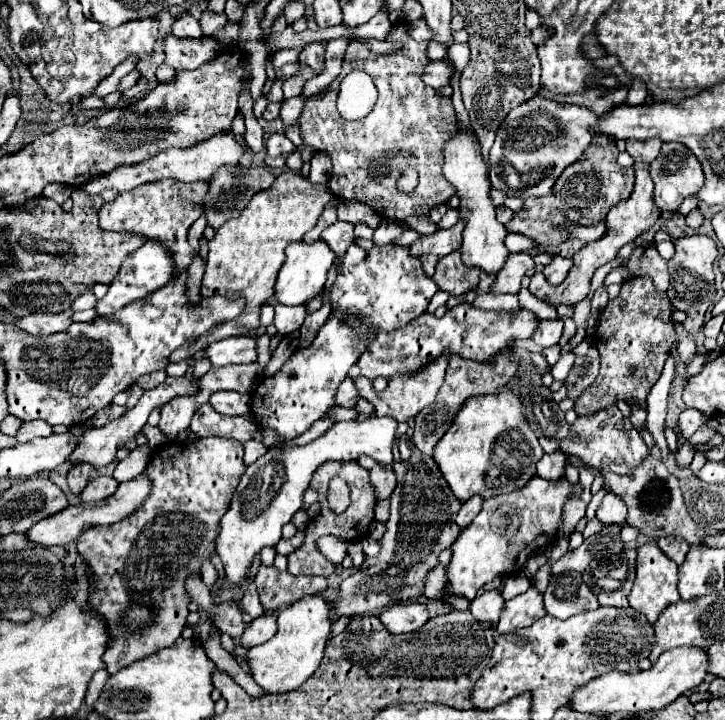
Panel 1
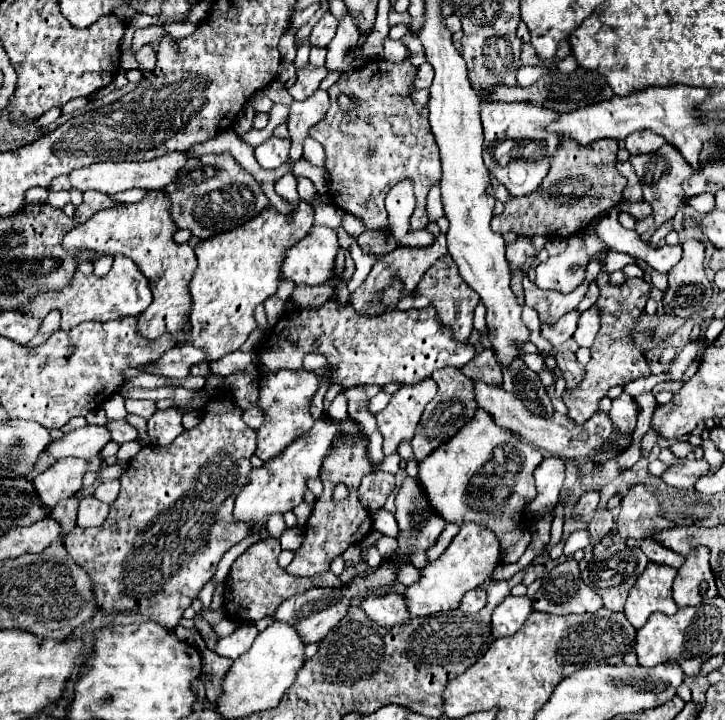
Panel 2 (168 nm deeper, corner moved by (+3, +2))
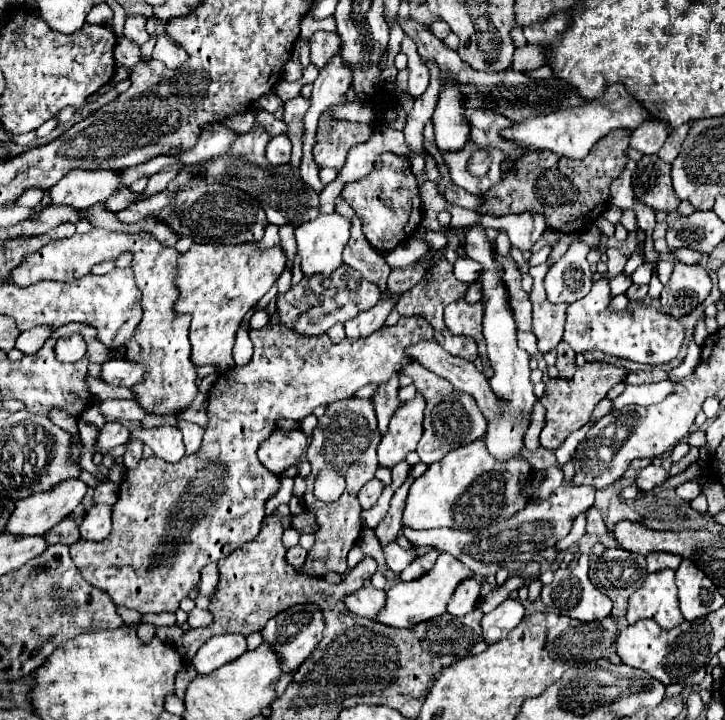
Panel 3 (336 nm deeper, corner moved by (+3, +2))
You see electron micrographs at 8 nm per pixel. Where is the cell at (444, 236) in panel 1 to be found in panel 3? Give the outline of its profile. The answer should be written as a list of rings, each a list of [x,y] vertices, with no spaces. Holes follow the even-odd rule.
[[[381,293],[381,301],[379,305],[375,305],[373,309],[367,309],[365,313],[359,313],[357,317],[349,319],[345,323],[345,333],[349,339],[359,339],[359,337],[367,337],[373,331],[381,329],[385,325],[387,315],[391,313],[391,309],[395,307],[395,299],[391,293]]]

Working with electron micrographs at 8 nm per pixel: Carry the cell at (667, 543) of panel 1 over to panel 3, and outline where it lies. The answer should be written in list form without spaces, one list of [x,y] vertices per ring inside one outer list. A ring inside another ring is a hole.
[[[649,553],[647,557],[647,571],[653,573],[653,571],[661,571],[661,569],[677,569],[681,565],[681,557],[677,555],[671,555],[671,553]]]

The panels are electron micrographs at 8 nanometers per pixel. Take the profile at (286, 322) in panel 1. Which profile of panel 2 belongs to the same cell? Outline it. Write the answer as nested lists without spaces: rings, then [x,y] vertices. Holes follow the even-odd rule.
[[[353,241],[351,244],[351,257],[355,264],[355,272],[352,278],[347,282],[347,289],[349,293],[353,293],[357,288],[359,288],[367,276],[369,275],[373,265],[382,257],[375,256],[373,254],[365,255],[363,254],[357,241]]]

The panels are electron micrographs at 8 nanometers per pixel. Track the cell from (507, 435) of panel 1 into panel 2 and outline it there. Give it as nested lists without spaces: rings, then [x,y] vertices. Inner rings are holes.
[[[477,409],[473,421],[469,421],[469,425],[465,425],[465,429],[457,433],[457,437],[451,437],[445,445],[441,445],[441,449],[437,449],[437,453],[433,453],[433,457],[427,457],[425,461],[419,463],[417,481],[425,491],[433,513],[443,517],[447,523],[455,523],[455,525],[477,523],[487,527],[489,531],[495,533],[505,553],[509,547],[519,543],[523,509],[535,497],[533,471],[541,461],[543,461],[543,453],[539,449],[533,449],[531,445],[525,445],[519,437],[513,437],[513,433],[503,431],[501,427],[495,425],[489,413],[485,413],[483,409]]]

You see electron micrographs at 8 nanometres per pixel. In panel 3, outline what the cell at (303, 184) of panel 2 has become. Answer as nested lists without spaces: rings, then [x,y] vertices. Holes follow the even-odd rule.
[[[295,97],[295,99],[289,99],[285,103],[285,115],[283,115],[283,121],[289,125],[289,139],[293,143],[293,153],[291,153],[291,165],[299,169],[299,163],[301,163],[301,135],[303,135],[303,117],[309,109],[309,99],[307,97]]]

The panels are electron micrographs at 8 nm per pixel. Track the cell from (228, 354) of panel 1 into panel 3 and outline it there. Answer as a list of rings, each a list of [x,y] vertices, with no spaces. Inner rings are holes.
[[[125,359],[107,361],[101,369],[101,377],[107,383],[125,385],[125,387],[137,385],[137,381],[141,381],[141,373],[145,373],[145,369],[141,369],[141,365],[133,365],[133,361],[125,361]]]

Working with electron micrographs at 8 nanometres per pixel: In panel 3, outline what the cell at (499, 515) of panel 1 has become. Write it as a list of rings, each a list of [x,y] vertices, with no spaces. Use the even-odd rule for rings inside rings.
[[[441,553],[437,563],[429,573],[425,573],[425,577],[417,577],[413,581],[401,581],[387,591],[387,603],[377,615],[377,621],[391,627],[413,627],[421,621],[443,615],[447,611],[449,597],[453,597],[457,585],[461,585],[461,581],[471,577],[473,577],[473,571],[461,565],[461,561],[457,561],[451,553]]]

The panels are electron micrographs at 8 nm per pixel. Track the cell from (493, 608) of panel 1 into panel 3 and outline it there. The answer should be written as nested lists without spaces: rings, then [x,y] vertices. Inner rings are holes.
[[[467,579],[467,581],[463,581],[463,583],[457,587],[455,595],[453,595],[451,601],[449,601],[447,611],[449,611],[451,615],[455,615],[455,617],[467,615],[469,611],[473,611],[473,609],[477,607],[479,599],[481,599],[481,583],[475,581],[475,579]]]

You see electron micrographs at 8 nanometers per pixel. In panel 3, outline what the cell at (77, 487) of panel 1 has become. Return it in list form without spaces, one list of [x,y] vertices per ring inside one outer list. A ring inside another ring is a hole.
[[[67,517],[65,521],[61,521],[61,525],[55,525],[53,529],[49,529],[49,533],[45,533],[45,539],[49,545],[53,543],[71,545],[79,539],[79,525],[75,523],[73,517]]]

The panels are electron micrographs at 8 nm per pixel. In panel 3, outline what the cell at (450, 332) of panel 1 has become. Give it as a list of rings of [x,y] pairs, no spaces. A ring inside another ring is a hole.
[[[401,317],[391,327],[381,327],[369,337],[349,341],[347,337],[333,345],[329,335],[301,337],[285,329],[285,325],[265,325],[263,329],[251,329],[249,337],[255,345],[251,363],[233,367],[219,375],[213,389],[209,391],[207,427],[201,449],[193,455],[181,457],[177,463],[165,463],[159,457],[147,457],[137,463],[135,469],[125,473],[119,489],[119,499],[113,505],[113,531],[103,541],[79,539],[73,543],[71,557],[83,577],[105,589],[115,605],[135,609],[139,613],[175,613],[179,601],[187,597],[197,585],[201,569],[207,563],[217,563],[237,547],[245,545],[261,531],[265,517],[265,503],[277,493],[279,477],[273,473],[257,471],[257,447],[265,441],[277,419],[303,421],[319,405],[331,405],[339,399],[349,399],[357,389],[371,383],[385,383],[389,377],[401,375],[405,365],[413,363],[405,351],[409,345],[433,339],[433,327],[425,317]]]

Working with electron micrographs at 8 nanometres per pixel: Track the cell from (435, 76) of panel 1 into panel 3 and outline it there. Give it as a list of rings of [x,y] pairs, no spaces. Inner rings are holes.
[[[413,49],[409,51],[409,93],[413,97],[419,97],[429,85],[429,71],[425,67],[425,63],[421,61],[419,53]]]

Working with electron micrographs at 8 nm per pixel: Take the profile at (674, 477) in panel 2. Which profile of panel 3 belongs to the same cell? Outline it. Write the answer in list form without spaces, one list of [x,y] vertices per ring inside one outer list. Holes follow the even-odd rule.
[[[647,465],[643,471],[639,471],[637,485],[643,491],[653,491],[655,487],[663,485],[667,477],[669,477],[669,473],[665,473],[663,467],[659,467],[659,465]]]

